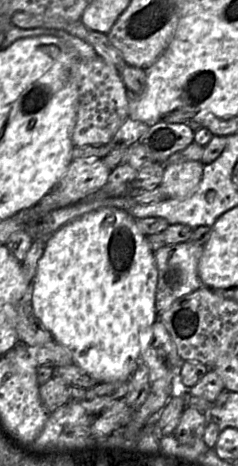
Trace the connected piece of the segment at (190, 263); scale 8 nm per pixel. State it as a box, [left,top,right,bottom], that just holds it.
[154,241,203,319]

